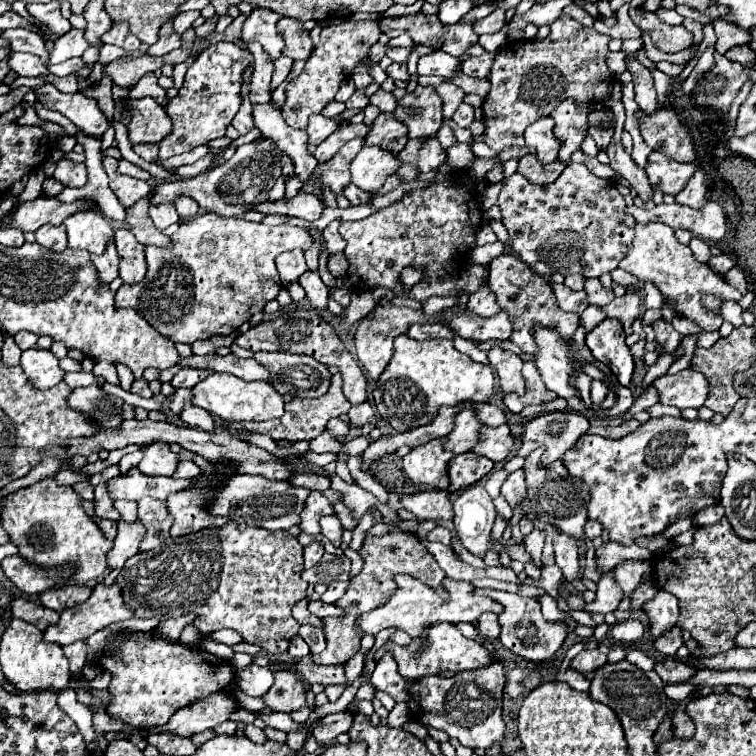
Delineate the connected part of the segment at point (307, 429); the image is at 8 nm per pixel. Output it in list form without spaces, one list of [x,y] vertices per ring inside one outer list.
[[[336,373],[332,375],[332,385],[328,389],[326,395],[318,397],[318,399],[292,399],[290,403],[286,403],[286,411],[280,419],[274,419],[274,421],[262,421],[262,423],[228,423],[232,429],[246,429],[250,433],[258,431],[258,433],[266,433],[270,435],[274,441],[278,439],[290,439],[290,441],[300,441],[300,439],[314,439],[316,435],[320,435],[324,429],[326,429],[326,423],[328,419],[332,417],[338,417],[342,413],[348,413],[348,409],[352,407],[350,401],[346,401],[344,393],[342,393],[342,375]]]

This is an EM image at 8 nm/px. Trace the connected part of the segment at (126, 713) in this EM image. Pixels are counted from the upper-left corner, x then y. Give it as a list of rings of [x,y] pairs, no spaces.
[[[128,633],[120,655],[104,653],[98,663],[112,673],[108,713],[134,727],[166,725],[180,707],[208,697],[214,691],[226,691],[234,683],[234,669],[228,661],[202,649],[186,649],[180,643],[156,639],[152,633]]]

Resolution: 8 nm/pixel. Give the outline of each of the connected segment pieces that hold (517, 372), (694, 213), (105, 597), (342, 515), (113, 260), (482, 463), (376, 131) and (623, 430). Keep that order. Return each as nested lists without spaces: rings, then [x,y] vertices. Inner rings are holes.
[[[492,347],[488,353],[488,359],[490,359],[490,365],[498,373],[500,387],[504,393],[518,393],[518,395],[526,393],[526,379],[522,375],[522,359],[516,353],[504,351],[500,347]]]
[[[706,201],[704,207],[692,209],[680,203],[660,203],[654,209],[640,209],[636,205],[628,207],[628,213],[636,219],[636,223],[646,221],[658,221],[666,223],[672,229],[686,229],[694,237],[700,237],[704,241],[720,241],[726,235],[726,213],[720,203]]]
[[[96,585],[94,591],[92,591],[92,595],[88,597],[88,601],[76,603],[76,605],[72,605],[72,607],[66,607],[66,609],[60,613],[58,623],[52,623],[52,625],[44,631],[44,639],[46,639],[46,641],[52,641],[52,643],[58,643],[58,645],[70,645],[70,643],[74,643],[74,641],[88,639],[92,633],[100,631],[100,629],[106,627],[108,623],[124,621],[124,619],[130,619],[130,617],[132,617],[132,611],[128,611],[128,609],[124,607],[124,601],[122,601],[120,587],[118,587],[118,585],[112,585],[112,587]]]
[[[338,501],[338,503],[334,505],[334,509],[343,528],[345,530],[353,531],[356,528],[356,522],[353,514],[350,513],[350,509],[348,509],[348,507],[344,507],[344,503],[342,503],[342,501]]]
[[[110,241],[110,247],[102,255],[92,255],[92,263],[96,265],[98,271],[98,281],[100,283],[110,283],[118,277],[118,255],[116,255],[116,245]]]
[[[472,451],[454,455],[454,459],[448,465],[448,477],[450,477],[450,493],[456,493],[460,489],[466,489],[474,483],[478,483],[486,473],[490,473],[494,467],[494,461],[474,455]]]
[[[392,113],[378,115],[378,119],[372,123],[368,135],[364,137],[366,147],[376,145],[376,147],[390,151],[390,153],[402,151],[406,141],[408,141],[406,139],[406,127],[402,127],[402,123],[398,123]]]
[[[630,419],[630,421],[626,421],[626,423],[618,425],[618,427],[596,427],[596,429],[590,427],[588,433],[598,433],[598,435],[608,437],[608,439],[620,439],[620,437],[626,437],[626,435],[634,433],[638,427],[640,427],[640,421]]]

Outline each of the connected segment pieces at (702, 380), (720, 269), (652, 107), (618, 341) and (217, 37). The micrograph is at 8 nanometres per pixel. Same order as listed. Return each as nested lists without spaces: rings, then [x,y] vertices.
[[[684,369],[676,375],[662,375],[654,381],[660,393],[662,405],[674,405],[678,409],[702,407],[708,395],[708,381],[702,373],[694,369]]]
[[[720,253],[720,255],[716,255],[716,257],[712,257],[710,259],[710,263],[708,263],[716,273],[720,273],[720,275],[724,275],[728,269],[732,269],[734,267],[734,261],[730,259],[730,257],[726,257],[724,253]]]
[[[632,57],[626,59],[626,67],[632,73],[632,83],[636,89],[636,103],[646,115],[654,115],[658,111],[658,101],[656,101],[654,83],[652,83],[652,71]]]
[[[604,319],[586,335],[586,345],[596,361],[606,363],[622,385],[628,385],[634,373],[634,357],[624,341],[622,325],[614,319]]]
[[[240,13],[230,25],[228,25],[228,29],[224,31],[224,33],[212,33],[210,37],[208,37],[208,41],[210,43],[218,43],[218,41],[236,41],[236,39],[240,39],[240,29],[242,29],[242,23],[246,21],[246,15],[244,13]]]

